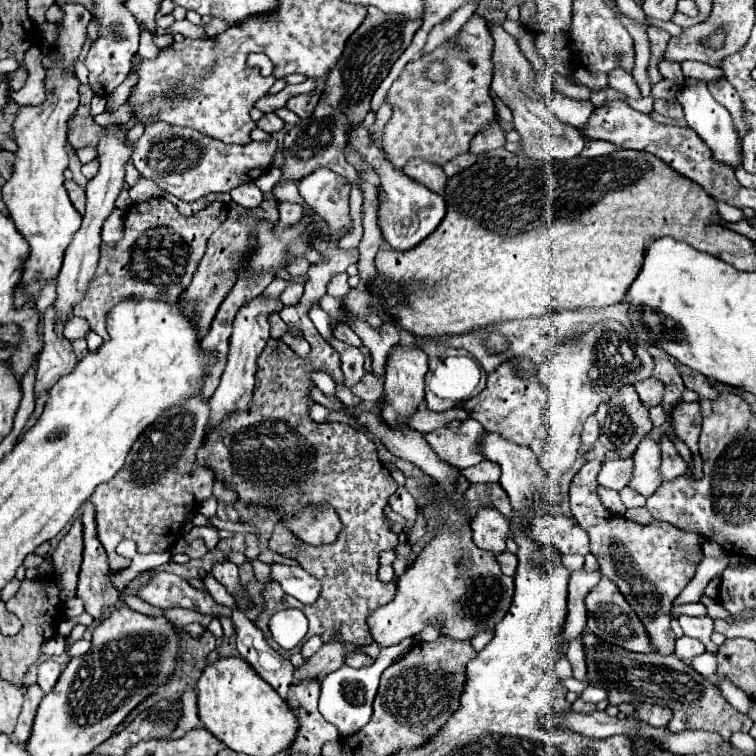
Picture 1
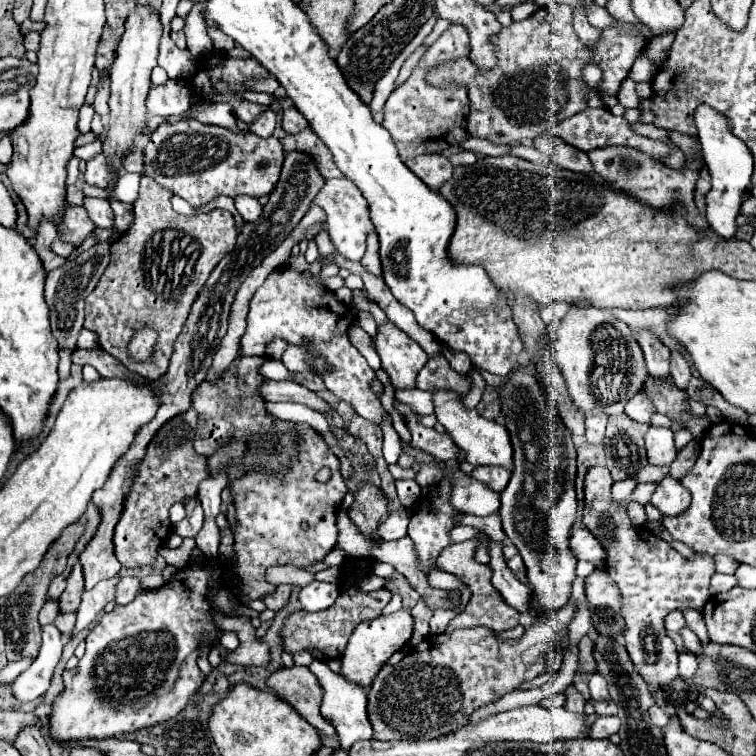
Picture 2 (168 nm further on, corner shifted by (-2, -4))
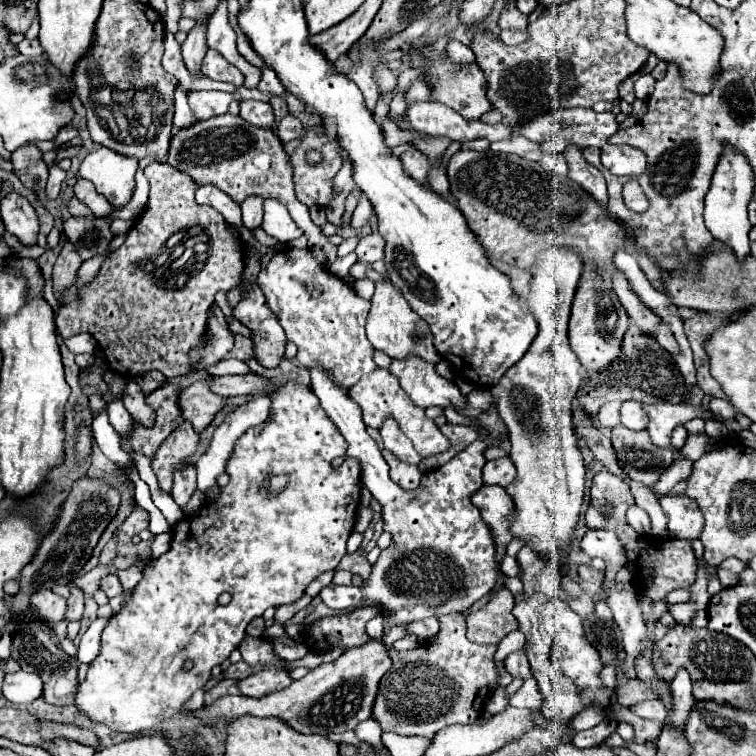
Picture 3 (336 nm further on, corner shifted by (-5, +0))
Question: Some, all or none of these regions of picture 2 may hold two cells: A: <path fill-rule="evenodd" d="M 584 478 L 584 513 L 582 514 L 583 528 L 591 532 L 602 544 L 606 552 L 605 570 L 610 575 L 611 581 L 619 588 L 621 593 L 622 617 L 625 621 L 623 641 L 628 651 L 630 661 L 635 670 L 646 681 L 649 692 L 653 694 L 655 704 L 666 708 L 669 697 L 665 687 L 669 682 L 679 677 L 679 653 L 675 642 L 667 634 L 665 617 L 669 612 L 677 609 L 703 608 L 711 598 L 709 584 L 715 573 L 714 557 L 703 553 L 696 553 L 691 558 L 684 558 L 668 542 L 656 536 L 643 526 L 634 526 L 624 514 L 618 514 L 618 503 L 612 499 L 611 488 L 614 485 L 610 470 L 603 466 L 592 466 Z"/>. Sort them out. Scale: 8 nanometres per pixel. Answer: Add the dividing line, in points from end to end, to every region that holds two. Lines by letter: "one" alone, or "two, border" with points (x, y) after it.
A: one

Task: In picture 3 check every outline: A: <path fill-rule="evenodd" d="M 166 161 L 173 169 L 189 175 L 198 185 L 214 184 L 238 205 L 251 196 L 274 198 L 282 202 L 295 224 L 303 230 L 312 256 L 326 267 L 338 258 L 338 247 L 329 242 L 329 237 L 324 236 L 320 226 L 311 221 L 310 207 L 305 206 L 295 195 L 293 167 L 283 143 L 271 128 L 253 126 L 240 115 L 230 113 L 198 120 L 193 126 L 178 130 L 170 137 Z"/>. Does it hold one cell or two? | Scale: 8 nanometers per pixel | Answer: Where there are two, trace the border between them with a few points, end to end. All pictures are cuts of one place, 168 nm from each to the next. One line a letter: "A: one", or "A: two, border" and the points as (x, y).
A: one

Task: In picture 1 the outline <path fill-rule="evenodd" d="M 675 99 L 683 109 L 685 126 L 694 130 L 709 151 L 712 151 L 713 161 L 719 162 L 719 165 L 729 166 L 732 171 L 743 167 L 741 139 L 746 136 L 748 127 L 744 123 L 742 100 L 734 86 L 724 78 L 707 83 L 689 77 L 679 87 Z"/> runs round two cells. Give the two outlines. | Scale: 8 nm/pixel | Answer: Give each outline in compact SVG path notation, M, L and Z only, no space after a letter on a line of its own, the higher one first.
M690 77L685 79L675 99L683 109L685 126L694 130L709 151L712 151L713 161L719 162L719 165L729 166L732 171L743 167L743 147L739 130L730 112L710 94L707 82Z
M724 78L711 80L707 85L710 94L730 112L736 128L739 130L740 139L744 139L748 127L744 123L744 107L738 91Z

